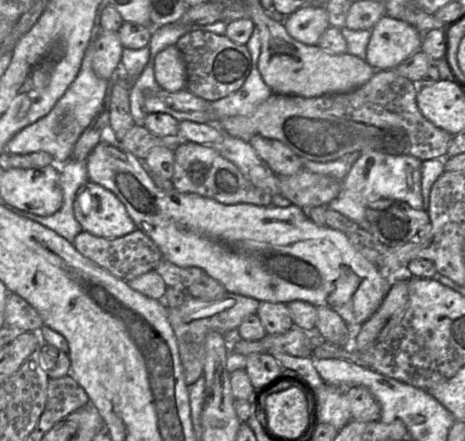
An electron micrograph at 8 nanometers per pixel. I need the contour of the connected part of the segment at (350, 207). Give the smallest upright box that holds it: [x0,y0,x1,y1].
[328,151,423,228]

